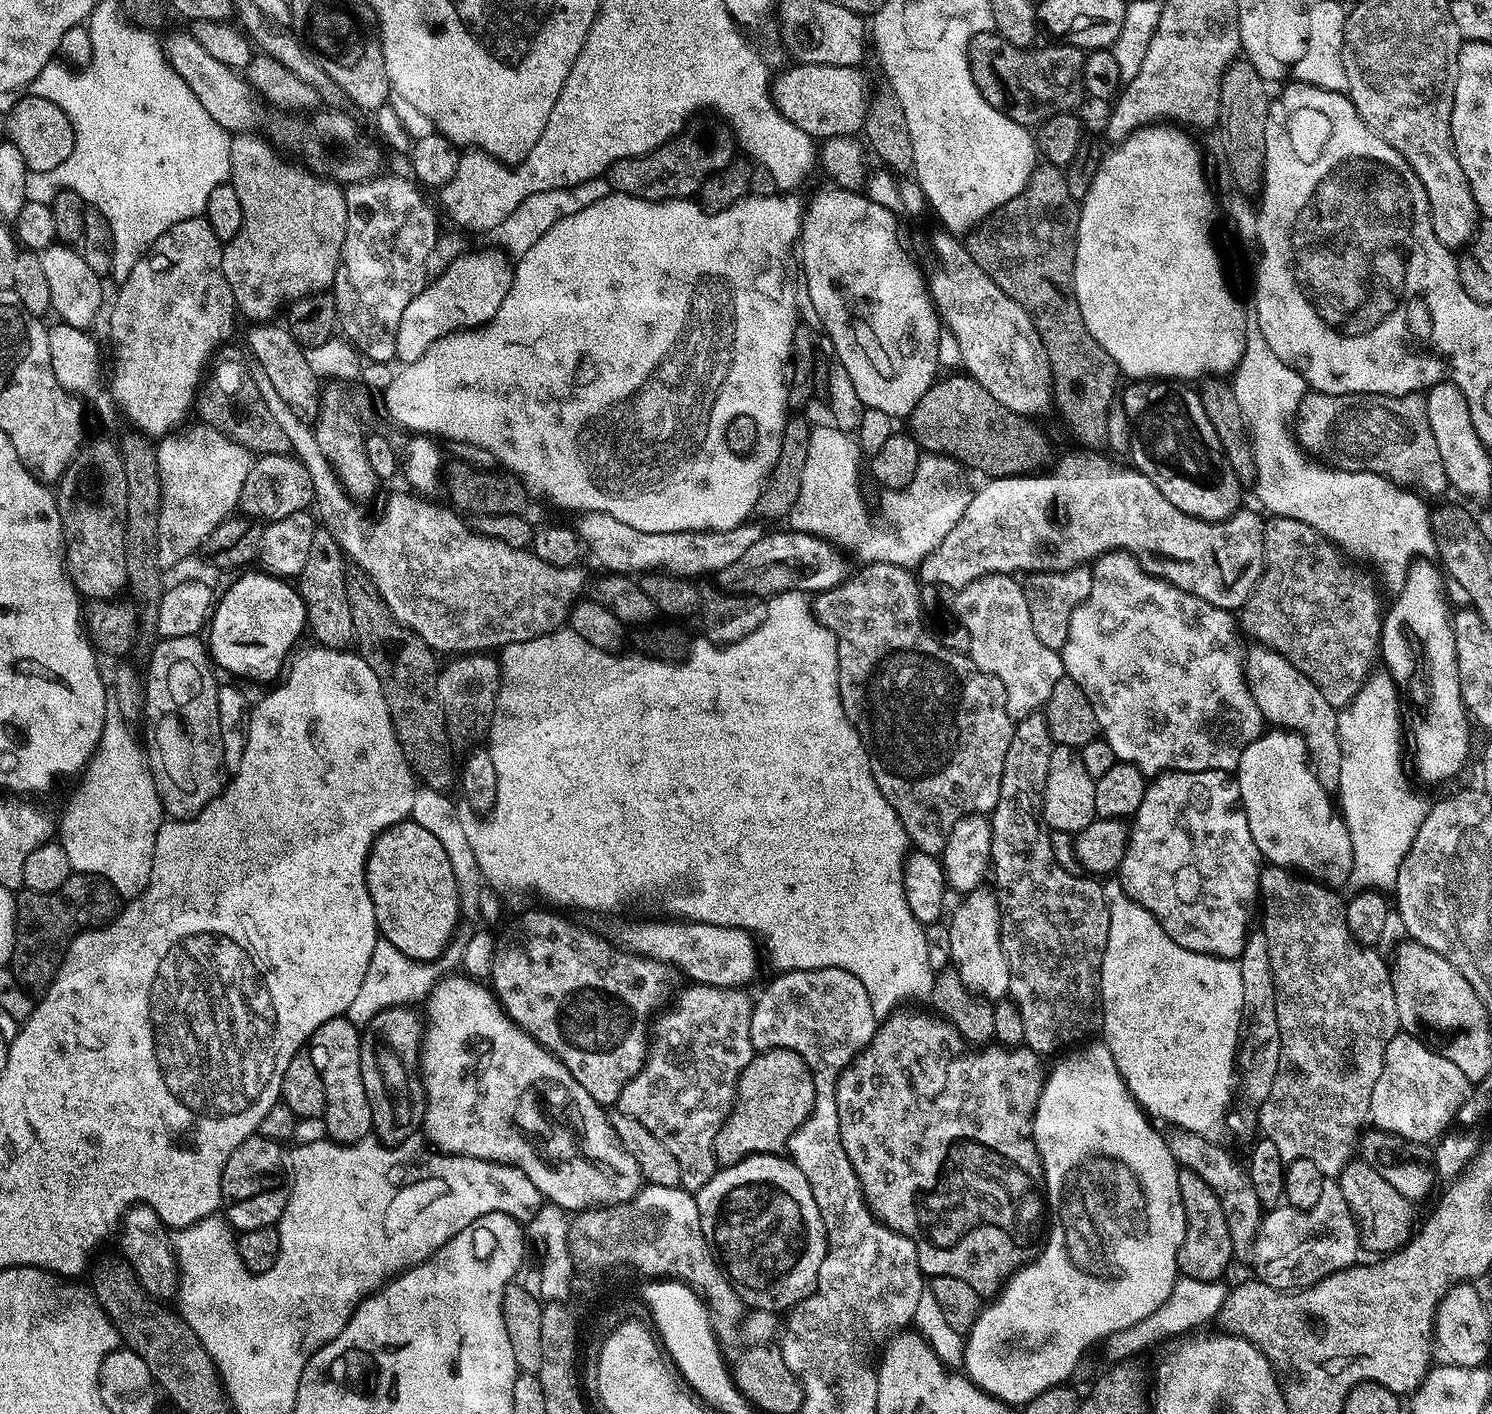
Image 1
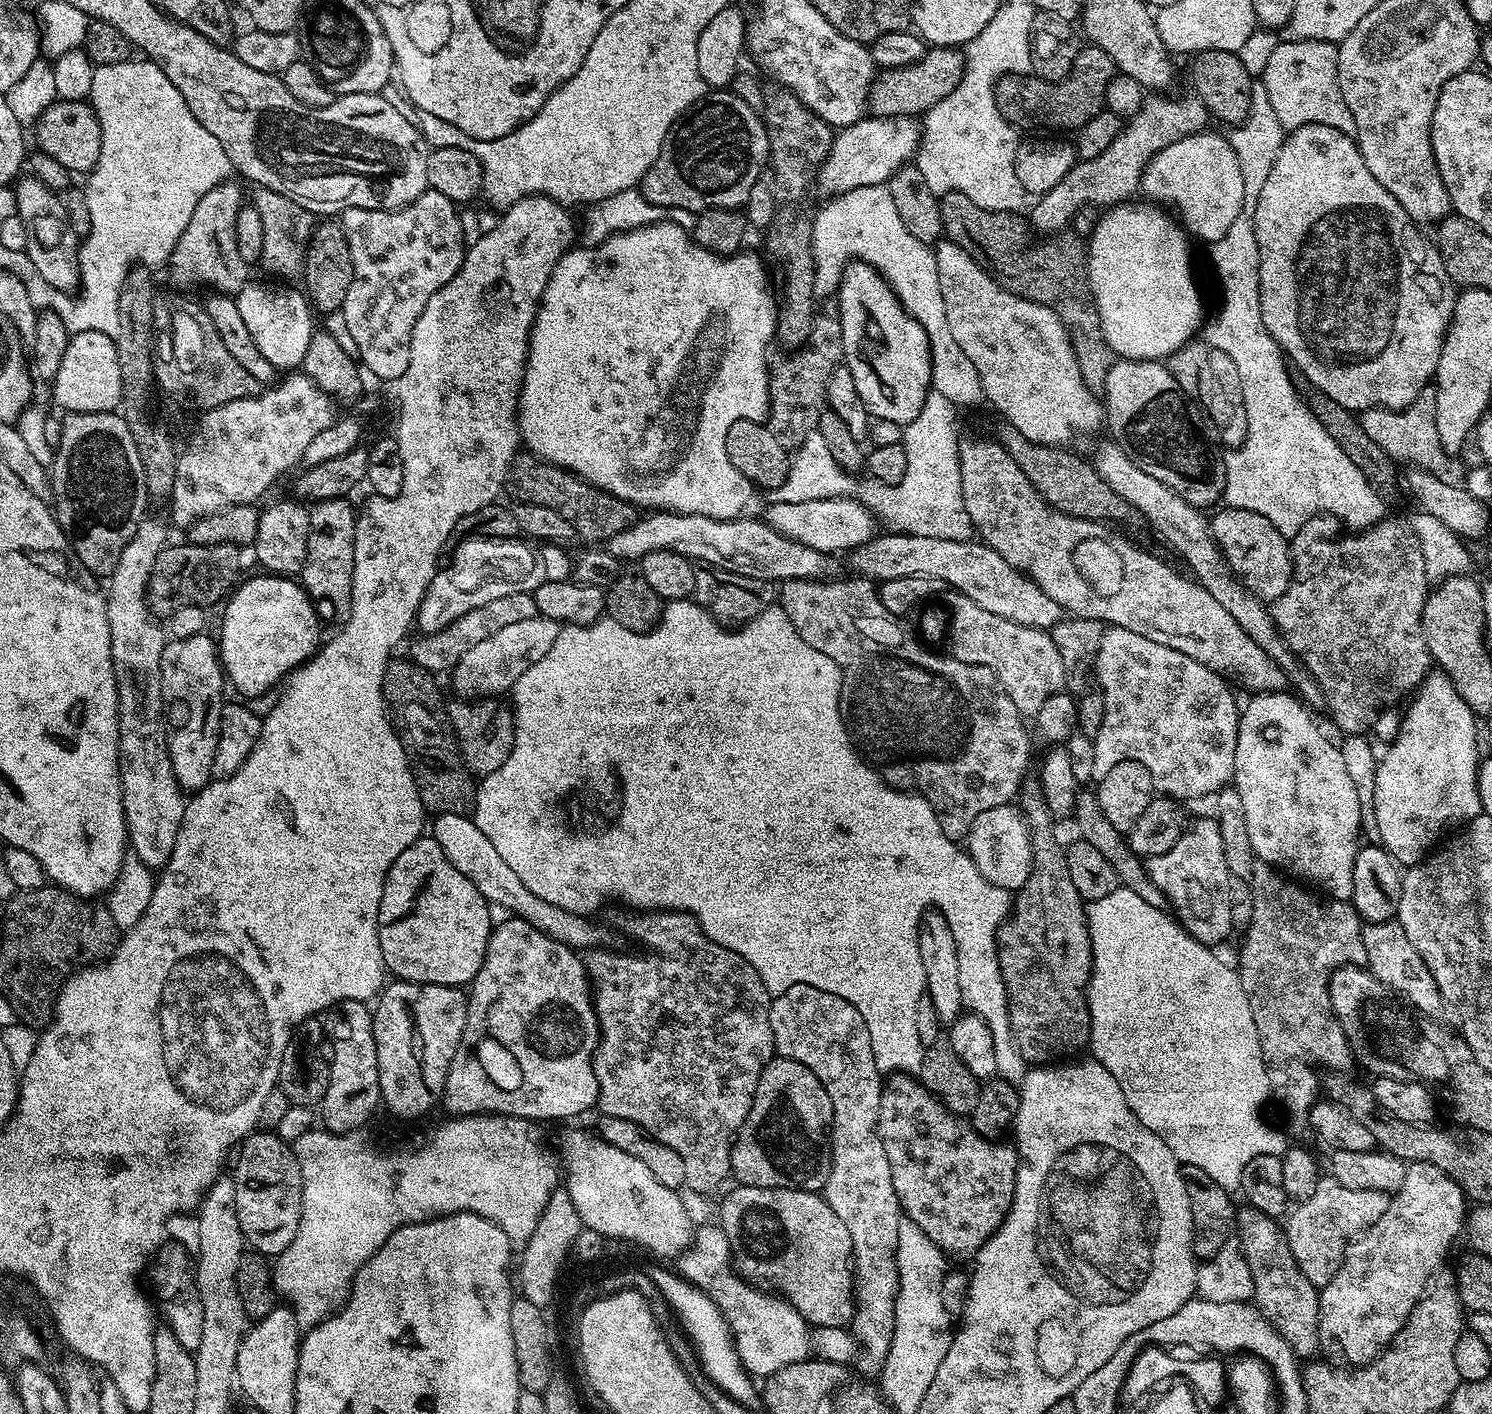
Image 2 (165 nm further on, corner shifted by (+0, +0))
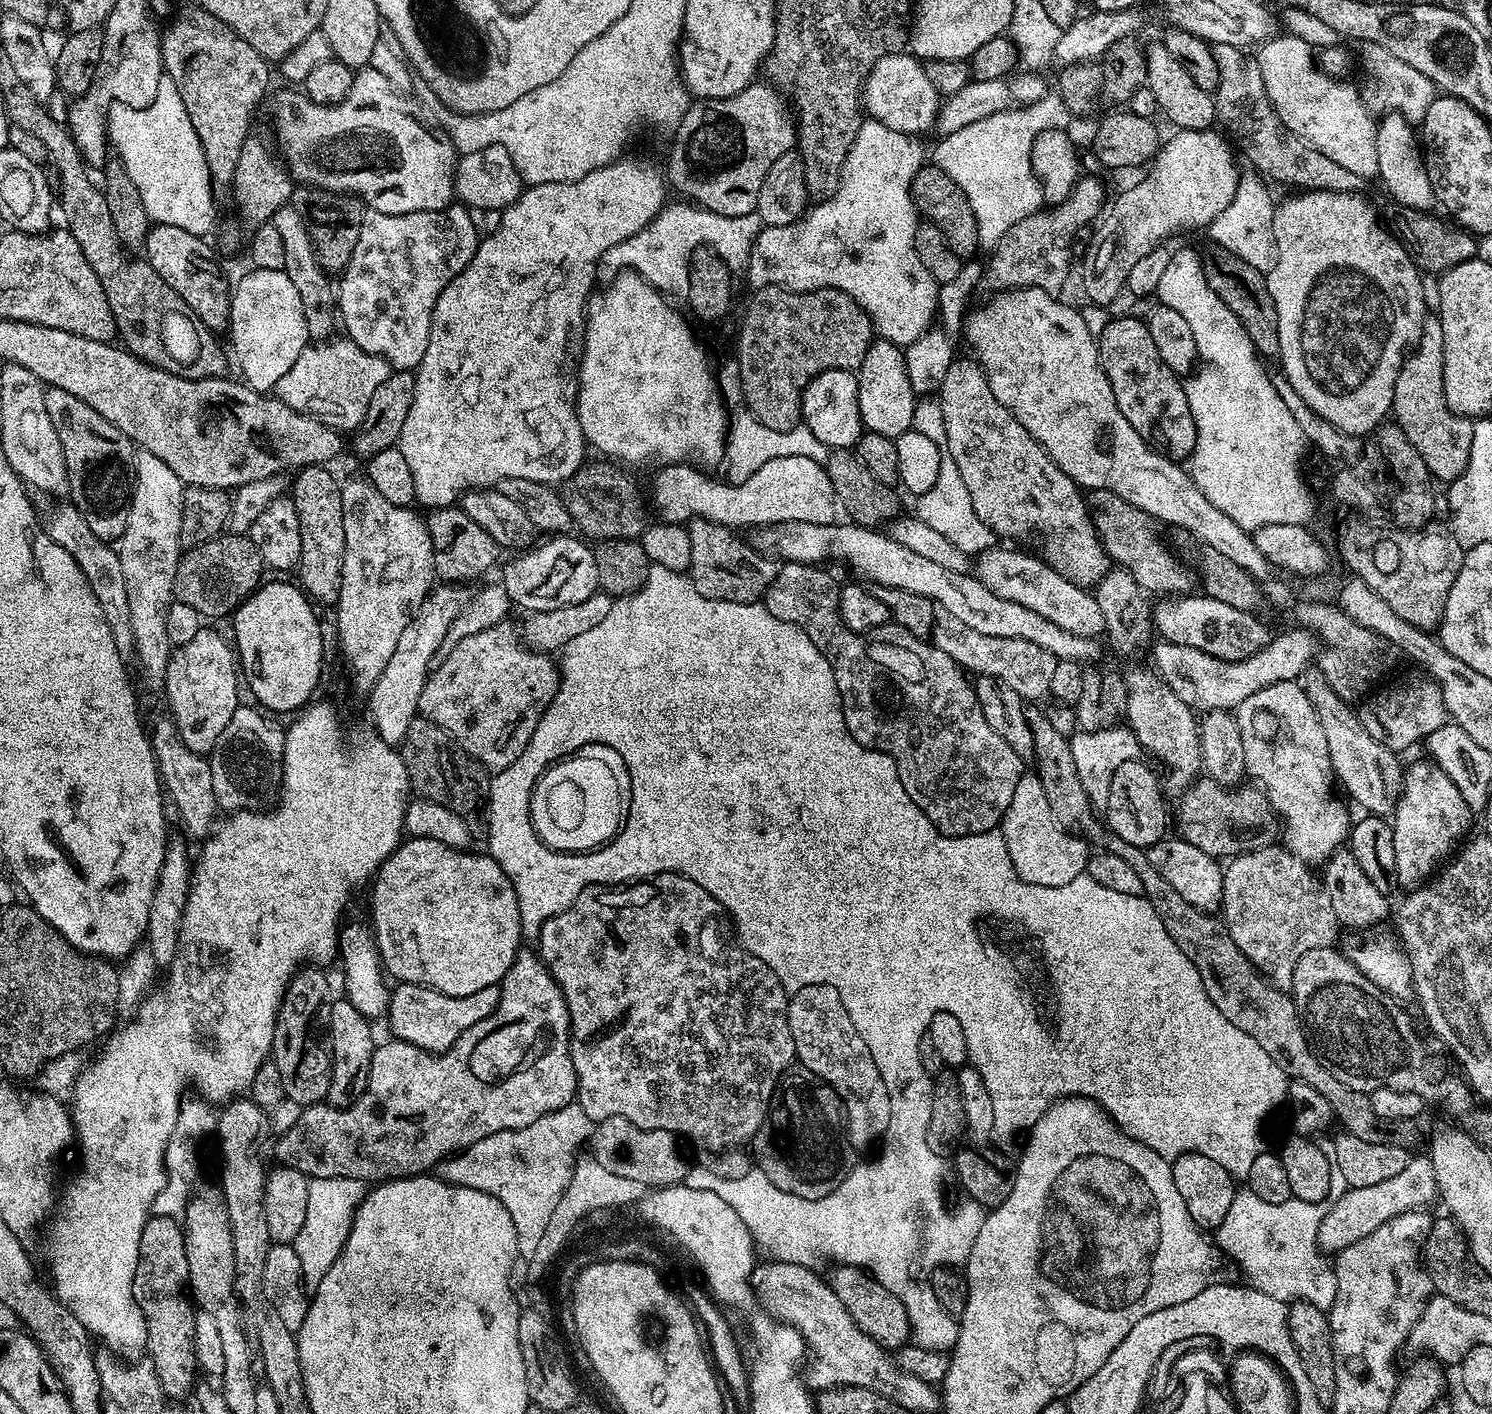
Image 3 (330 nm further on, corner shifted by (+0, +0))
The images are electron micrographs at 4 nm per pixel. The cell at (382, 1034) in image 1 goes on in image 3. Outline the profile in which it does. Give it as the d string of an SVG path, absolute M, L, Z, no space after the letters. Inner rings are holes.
M397 983L390 996L386 1020L392 1023L391 1035L395 1039L410 1042L430 1054L439 1054L452 1048L456 1039L470 1030L470 1026L489 1016L499 1002L500 989L497 986L486 986L486 990L478 990L478 994L469 996L447 996L421 984Z

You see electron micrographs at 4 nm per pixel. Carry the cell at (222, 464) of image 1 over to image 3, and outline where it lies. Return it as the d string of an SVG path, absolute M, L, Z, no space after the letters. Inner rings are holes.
M336 339L309 343L294 366L278 380L274 395L286 406L316 417L341 434L348 434L359 428L366 418L370 398L374 390L386 382L390 366L380 356L366 354L362 346L350 339Z

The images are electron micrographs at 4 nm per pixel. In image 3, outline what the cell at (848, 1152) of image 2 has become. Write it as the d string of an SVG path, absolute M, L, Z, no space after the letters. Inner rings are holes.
M815 984L791 993L788 1021L790 1034L794 1034L796 1060L830 1085L840 1096L846 1117L848 1141L852 1143L853 1149L860 1150L871 1140L879 1141L890 1122L890 1094L886 1090L886 1082L882 1082L882 1074L878 1074L878 1066L874 1066L874 1058L870 1058L870 1050L866 1050L866 1042L862 1042L862 1034L858 1034L854 1022L850 1022L846 1006L842 1006L838 990L834 990L834 986Z

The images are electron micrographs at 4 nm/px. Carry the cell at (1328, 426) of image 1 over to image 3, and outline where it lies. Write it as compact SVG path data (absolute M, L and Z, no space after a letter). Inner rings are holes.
M1425 315L1420 336L1407 353L1406 360L1407 363L1401 368L1394 386L1391 415L1428 467L1429 474L1437 481L1454 481L1467 468L1475 426L1469 417L1456 416L1446 406L1444 343L1439 315Z

